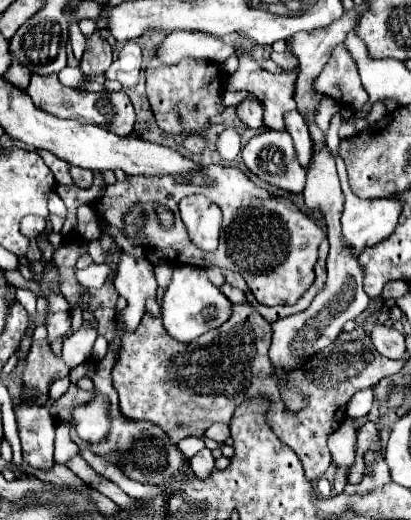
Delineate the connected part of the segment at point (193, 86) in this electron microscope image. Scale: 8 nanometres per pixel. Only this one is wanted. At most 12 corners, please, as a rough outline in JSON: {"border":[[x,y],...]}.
{"border":[[199,59],[145,67],[167,133],[199,133],[223,111],[223,75]]}

